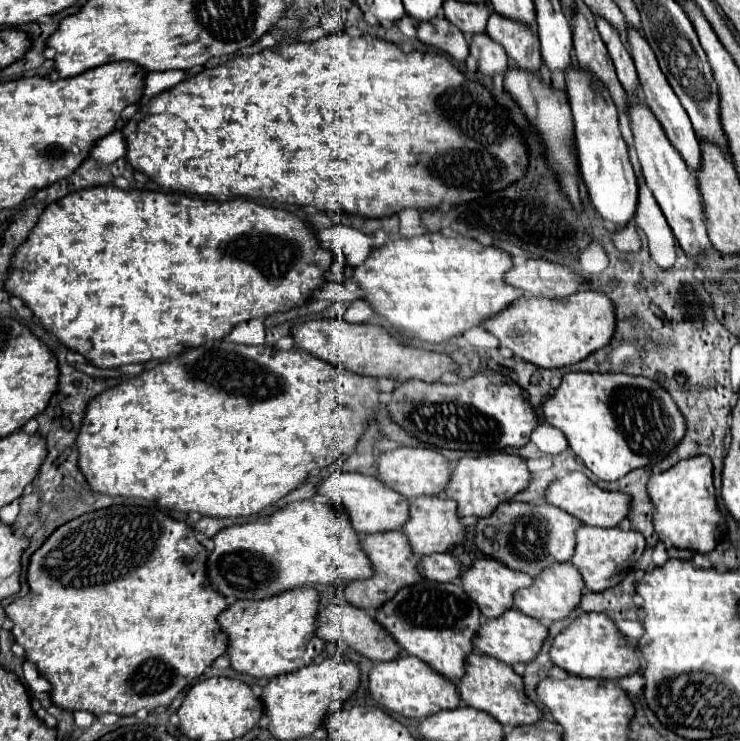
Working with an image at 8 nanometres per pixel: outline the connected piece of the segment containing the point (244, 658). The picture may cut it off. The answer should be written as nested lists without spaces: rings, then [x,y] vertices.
[[[295,588],[265,600],[239,600],[219,614],[219,624],[229,636],[229,660],[237,672],[255,678],[273,678],[309,666],[325,652],[325,640],[317,636],[319,592]]]

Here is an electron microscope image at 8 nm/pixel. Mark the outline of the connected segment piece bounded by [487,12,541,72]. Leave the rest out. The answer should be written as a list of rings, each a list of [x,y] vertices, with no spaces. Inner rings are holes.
[[[493,12],[487,20],[487,32],[495,42],[499,42],[505,48],[511,64],[529,68],[533,72],[539,70],[541,48],[533,28],[511,18],[501,18],[501,14]]]

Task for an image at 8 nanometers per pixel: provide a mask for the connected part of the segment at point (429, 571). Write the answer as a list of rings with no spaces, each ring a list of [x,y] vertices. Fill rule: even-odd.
[[[449,552],[431,554],[421,560],[421,572],[429,580],[455,582],[455,580],[459,580],[459,574],[461,574],[461,562],[455,556],[451,556]]]

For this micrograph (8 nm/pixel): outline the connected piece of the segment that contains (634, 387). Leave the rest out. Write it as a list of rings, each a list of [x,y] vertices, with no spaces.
[[[571,372],[563,376],[561,386],[555,390],[555,396],[543,404],[543,414],[549,424],[559,428],[567,440],[571,450],[585,462],[585,466],[601,480],[613,482],[623,478],[627,472],[643,466],[651,466],[657,460],[661,462],[677,442],[685,436],[685,418],[677,408],[671,394],[645,376],[629,376],[629,374],[615,374],[615,372]]]

